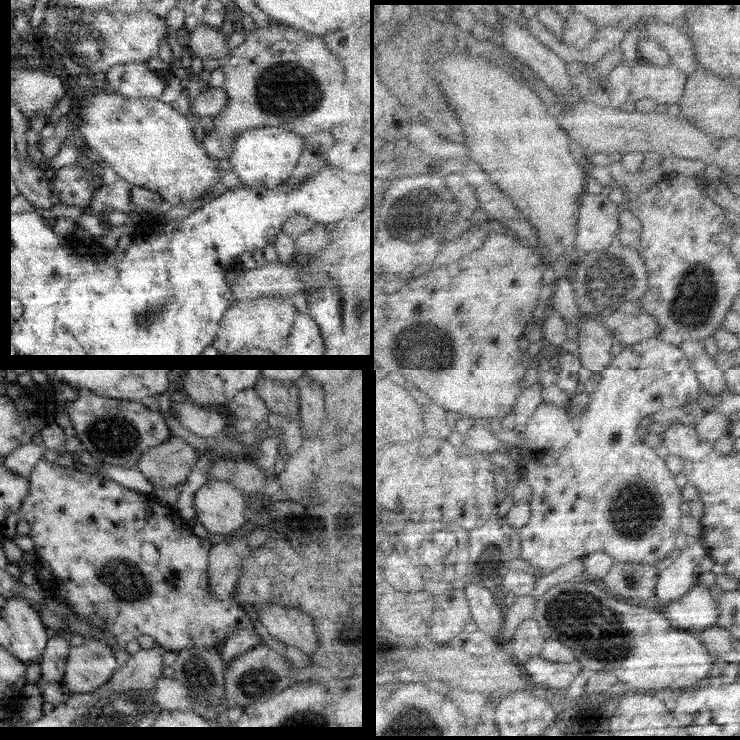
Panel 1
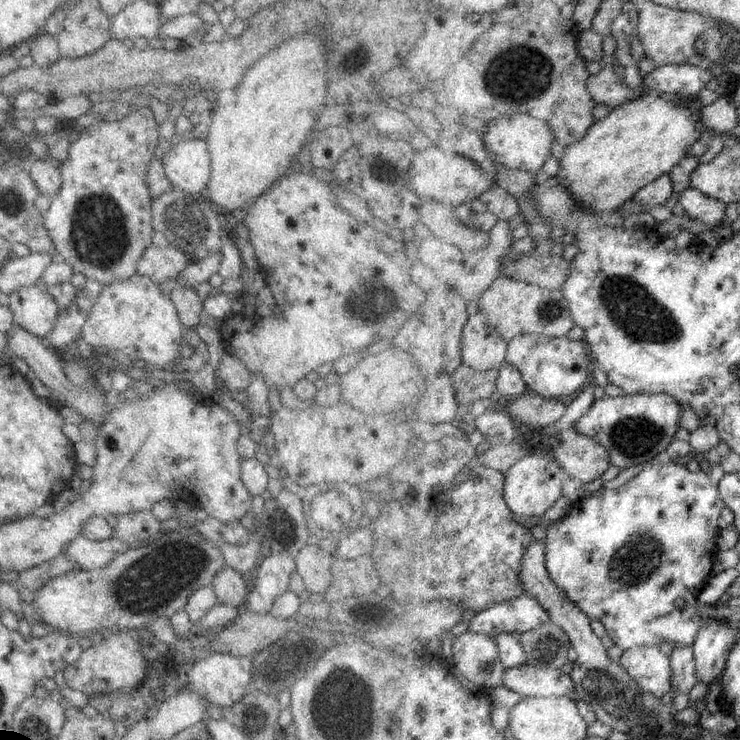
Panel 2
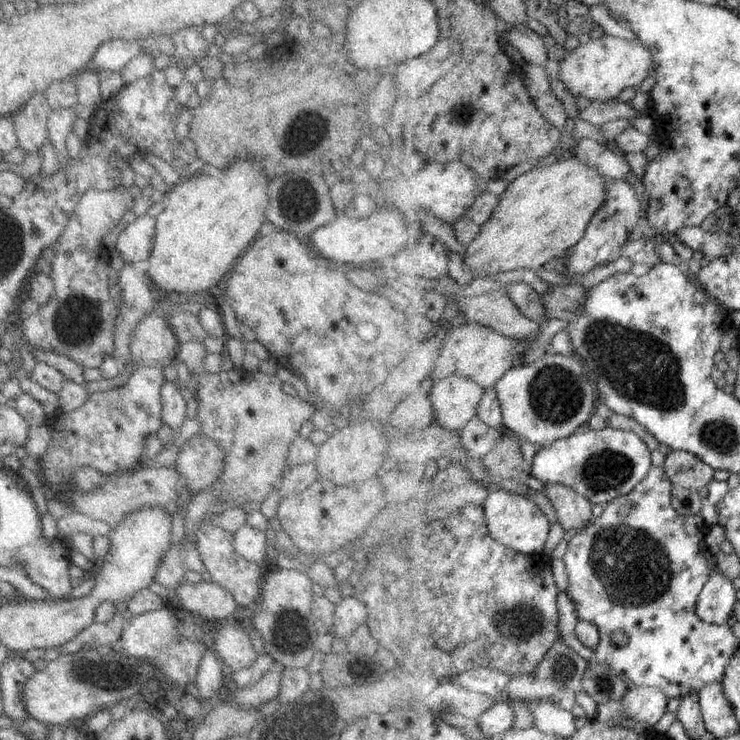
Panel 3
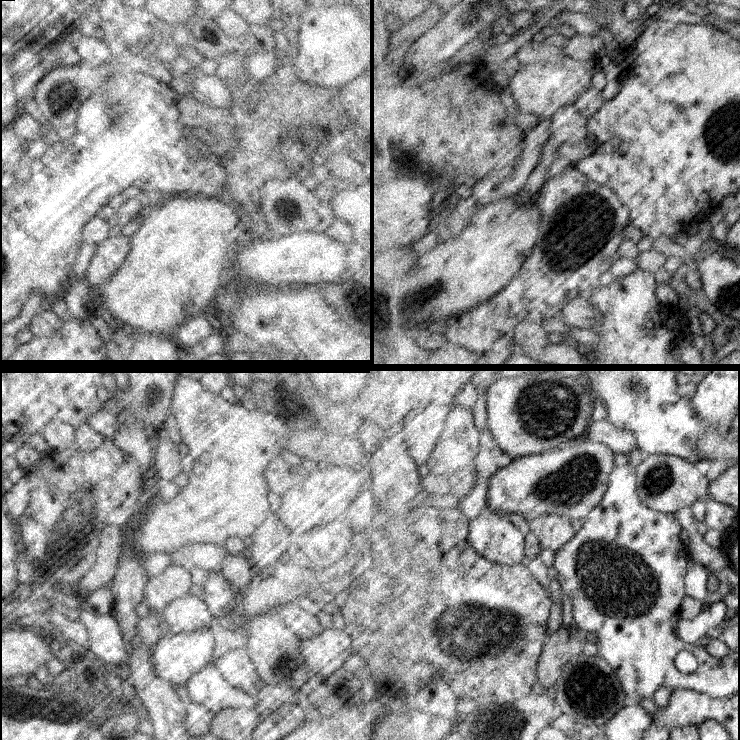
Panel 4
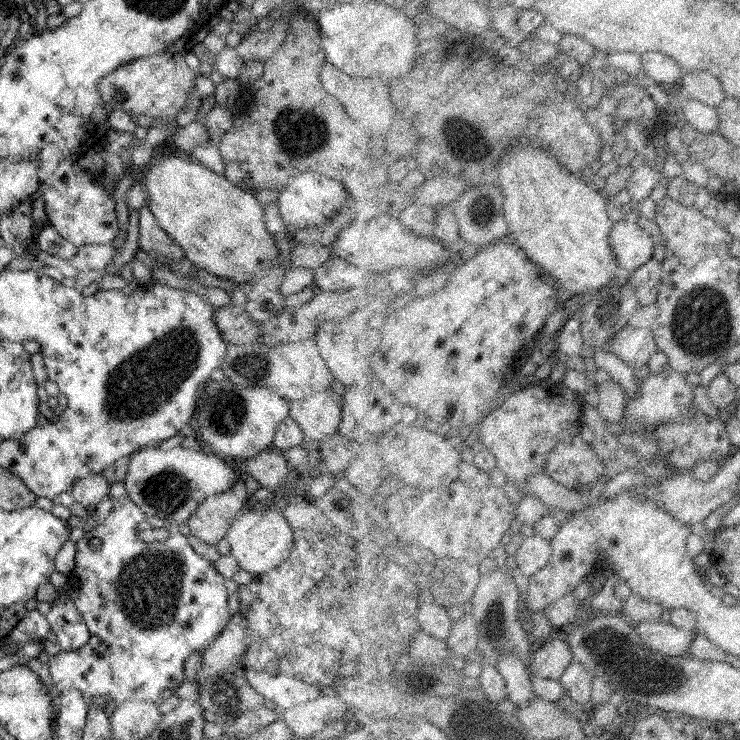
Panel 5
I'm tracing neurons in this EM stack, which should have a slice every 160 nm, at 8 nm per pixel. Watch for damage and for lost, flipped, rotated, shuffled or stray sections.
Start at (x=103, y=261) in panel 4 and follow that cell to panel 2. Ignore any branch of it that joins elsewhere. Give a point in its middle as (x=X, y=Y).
(x=187, y=165)

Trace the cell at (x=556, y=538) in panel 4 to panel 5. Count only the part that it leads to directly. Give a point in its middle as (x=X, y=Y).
(x=207, y=524)

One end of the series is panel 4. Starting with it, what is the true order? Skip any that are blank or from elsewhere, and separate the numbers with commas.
4, 3, 5, 2, 1

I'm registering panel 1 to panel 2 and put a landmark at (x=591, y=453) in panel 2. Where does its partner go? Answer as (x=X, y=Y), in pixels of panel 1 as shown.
(x=165, y=467)

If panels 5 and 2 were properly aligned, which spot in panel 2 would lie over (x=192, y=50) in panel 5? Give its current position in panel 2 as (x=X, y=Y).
(x=629, y=2)

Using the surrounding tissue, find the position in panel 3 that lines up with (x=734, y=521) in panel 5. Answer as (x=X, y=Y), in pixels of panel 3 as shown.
(x=48, y=514)

